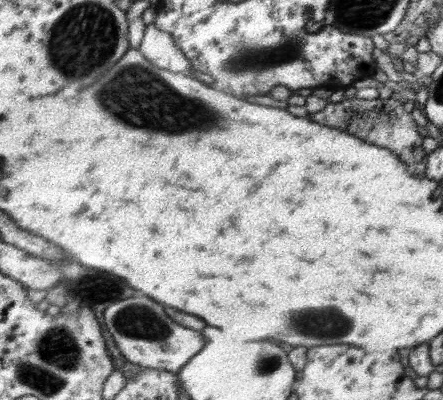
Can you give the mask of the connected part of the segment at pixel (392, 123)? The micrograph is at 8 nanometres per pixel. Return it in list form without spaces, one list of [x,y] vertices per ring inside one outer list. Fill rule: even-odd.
[[[355,96],[349,100],[328,102],[327,106],[309,115],[308,118],[319,124],[341,129],[365,142],[387,148],[411,169],[427,156],[423,149],[424,131],[415,123],[415,120],[412,120],[411,114],[403,108],[403,103],[391,97],[361,100]]]

